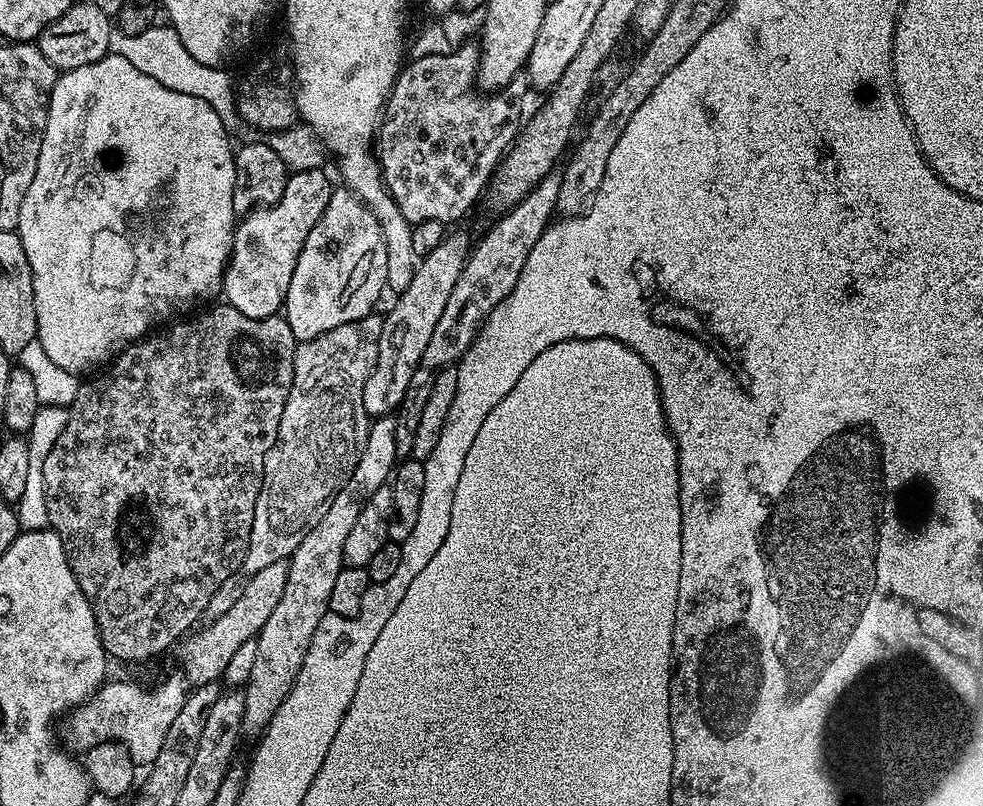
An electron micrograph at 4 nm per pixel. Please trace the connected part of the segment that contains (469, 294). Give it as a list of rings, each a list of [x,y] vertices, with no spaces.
[[[553,172],[546,178],[540,179],[530,194],[520,200],[515,207],[507,209],[501,215],[503,217],[483,236],[477,246],[475,243],[471,249],[464,263],[463,272],[450,292],[445,309],[442,310],[442,316],[434,326],[429,345],[422,352],[422,358],[414,370],[410,386],[407,387],[406,397],[397,411],[395,452],[399,459],[407,459],[412,453],[414,434],[417,432],[419,419],[422,418],[422,411],[430,391],[434,388],[437,375],[443,369],[453,367],[464,356],[476,339],[485,317],[492,312],[494,306],[509,296],[510,290],[517,284],[530,250],[537,244],[538,238],[555,215],[560,189],[559,173]]]

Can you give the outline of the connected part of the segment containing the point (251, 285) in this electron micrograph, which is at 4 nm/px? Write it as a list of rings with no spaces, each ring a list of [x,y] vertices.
[[[324,168],[292,172],[283,181],[279,202],[257,207],[237,223],[232,234],[232,255],[224,270],[222,296],[234,310],[246,314],[246,318],[261,320],[283,309],[298,254],[302,254],[310,230],[318,226],[318,218],[322,218],[334,191],[326,173]]]

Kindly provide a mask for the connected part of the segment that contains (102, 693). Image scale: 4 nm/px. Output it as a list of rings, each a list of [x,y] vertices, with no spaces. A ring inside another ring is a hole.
[[[180,674],[166,677],[157,688],[143,688],[124,680],[116,680],[113,684],[105,682],[67,717],[68,740],[73,744],[71,747],[80,752],[109,742],[122,744],[136,765],[150,766],[154,758],[158,758],[158,750],[162,750],[166,730],[170,730],[178,710],[182,710],[185,695],[186,680]]]

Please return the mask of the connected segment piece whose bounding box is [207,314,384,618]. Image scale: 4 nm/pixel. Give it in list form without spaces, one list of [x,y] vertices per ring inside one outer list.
[[[373,314],[361,320],[346,322],[346,326],[334,326],[326,334],[313,340],[297,343],[294,354],[294,382],[290,386],[290,394],[286,398],[286,406],[282,410],[282,418],[278,426],[276,445],[268,451],[264,463],[264,485],[258,494],[258,502],[254,506],[254,526],[250,530],[250,542],[240,563],[240,571],[235,572],[210,598],[207,615],[215,618],[221,616],[238,598],[242,598],[242,590],[246,590],[249,576],[258,574],[270,562],[288,560],[298,550],[302,538],[322,522],[322,514],[330,506],[330,502],[338,494],[338,490],[358,466],[358,458],[362,458],[362,450],[366,450],[366,438],[370,427],[370,417],[362,400],[362,392],[366,386],[366,378],[376,365],[378,358],[378,342],[382,338],[384,316]]]

